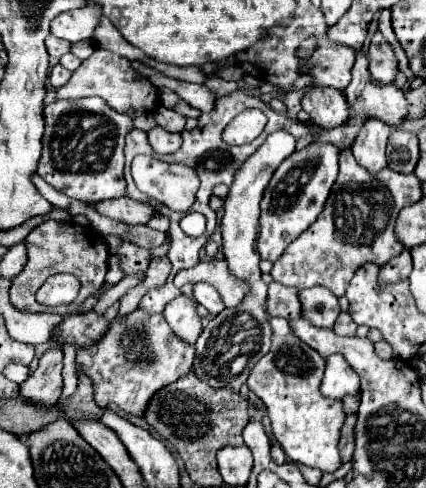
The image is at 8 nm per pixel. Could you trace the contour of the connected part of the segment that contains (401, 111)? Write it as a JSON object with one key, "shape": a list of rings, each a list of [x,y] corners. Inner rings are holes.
{"shape":[[[356,54],[356,64],[352,68],[352,82],[344,90],[352,112],[378,116],[390,126],[400,126],[408,118],[408,102],[404,92],[394,83],[380,86],[370,80],[366,68],[368,56]]]}

